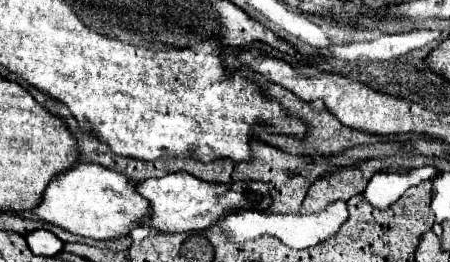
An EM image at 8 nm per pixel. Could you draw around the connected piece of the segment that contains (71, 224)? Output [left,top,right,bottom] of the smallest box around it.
[32,162,150,238]

